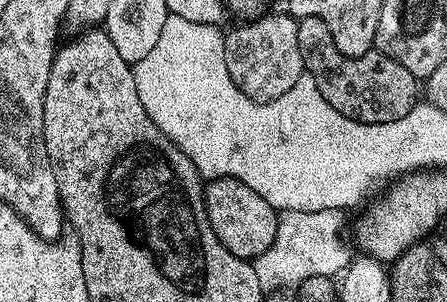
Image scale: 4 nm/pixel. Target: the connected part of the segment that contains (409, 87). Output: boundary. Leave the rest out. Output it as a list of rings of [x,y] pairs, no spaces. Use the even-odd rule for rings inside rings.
[[[320,18],[298,21],[302,67],[316,82],[324,98],[340,114],[361,124],[379,124],[404,118],[420,100],[420,80],[400,62],[388,58],[383,52],[371,50],[363,56],[345,56],[336,50],[332,34]]]

